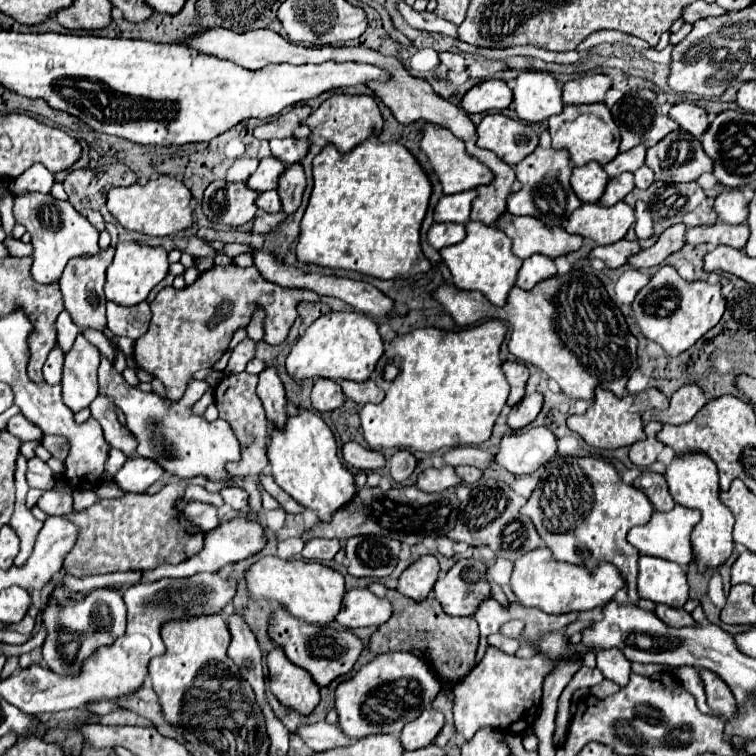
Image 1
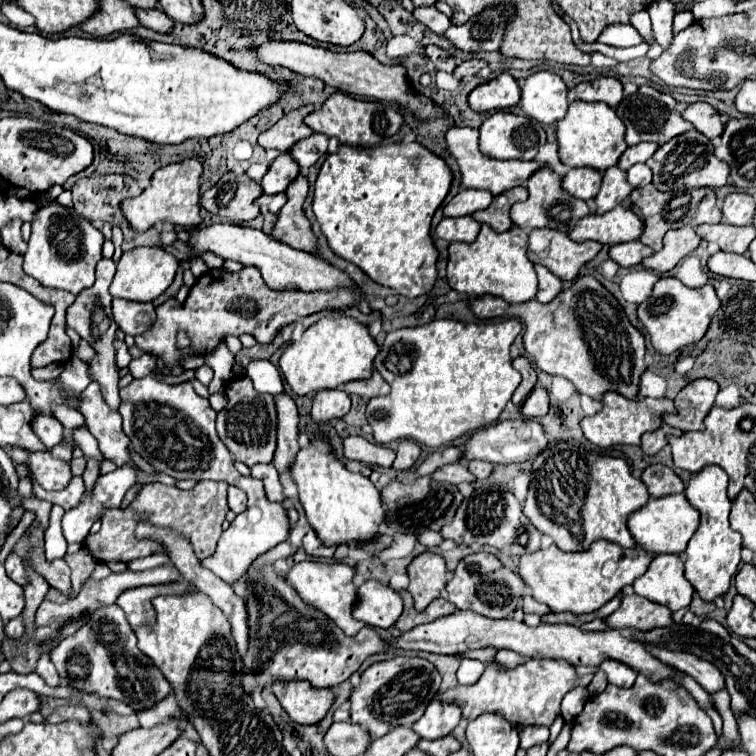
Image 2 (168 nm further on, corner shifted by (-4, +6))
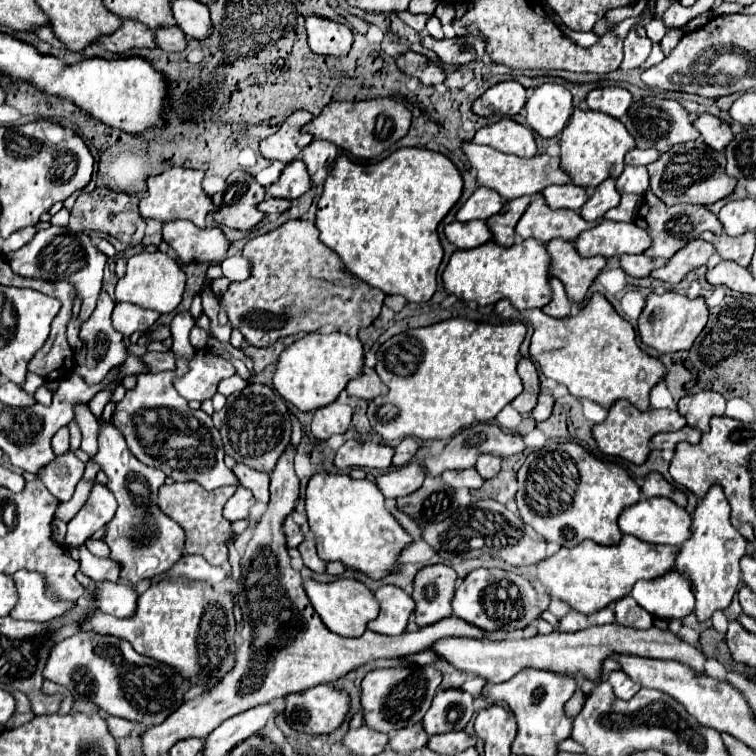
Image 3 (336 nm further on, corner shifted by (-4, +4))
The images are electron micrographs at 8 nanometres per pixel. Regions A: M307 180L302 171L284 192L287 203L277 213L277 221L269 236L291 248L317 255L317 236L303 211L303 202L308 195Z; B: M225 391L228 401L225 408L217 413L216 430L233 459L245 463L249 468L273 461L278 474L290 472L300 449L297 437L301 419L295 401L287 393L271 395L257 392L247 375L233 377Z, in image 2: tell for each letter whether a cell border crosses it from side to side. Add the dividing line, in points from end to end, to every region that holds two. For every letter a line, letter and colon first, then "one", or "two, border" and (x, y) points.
A: one
B: two, border (274, 395), (277, 427), (273, 460)

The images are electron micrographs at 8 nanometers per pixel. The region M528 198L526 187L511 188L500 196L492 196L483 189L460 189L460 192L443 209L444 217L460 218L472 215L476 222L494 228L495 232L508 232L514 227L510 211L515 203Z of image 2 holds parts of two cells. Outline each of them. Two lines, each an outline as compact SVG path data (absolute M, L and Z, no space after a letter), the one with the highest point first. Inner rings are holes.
M525 186L511 188L511 191L494 196L489 208L473 213L472 217L476 222L494 228L495 232L508 232L511 227L515 226L510 217L511 207L514 207L515 203L524 202L527 198L528 190Z
M460 189L460 192L443 209L444 217L460 218L490 207L494 196L483 189Z

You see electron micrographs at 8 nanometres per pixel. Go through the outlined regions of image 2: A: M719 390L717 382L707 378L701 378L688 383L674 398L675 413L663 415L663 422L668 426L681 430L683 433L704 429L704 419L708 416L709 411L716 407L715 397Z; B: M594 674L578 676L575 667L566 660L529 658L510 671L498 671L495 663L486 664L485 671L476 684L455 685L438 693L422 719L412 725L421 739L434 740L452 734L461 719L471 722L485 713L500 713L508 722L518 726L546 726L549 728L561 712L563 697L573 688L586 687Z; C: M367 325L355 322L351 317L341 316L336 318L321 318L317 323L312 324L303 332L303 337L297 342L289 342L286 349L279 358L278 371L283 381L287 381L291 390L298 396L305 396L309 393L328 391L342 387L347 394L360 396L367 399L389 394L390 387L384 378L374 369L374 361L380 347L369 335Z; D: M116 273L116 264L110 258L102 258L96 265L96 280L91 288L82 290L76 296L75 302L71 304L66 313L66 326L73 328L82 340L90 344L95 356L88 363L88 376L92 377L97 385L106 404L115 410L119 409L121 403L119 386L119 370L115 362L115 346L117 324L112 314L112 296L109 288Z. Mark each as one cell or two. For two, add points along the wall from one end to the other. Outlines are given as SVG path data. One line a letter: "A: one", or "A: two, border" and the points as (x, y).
A: one
B: two, border (437, 698), (457, 702), (461, 706), (462, 718)
C: two, border (374, 369), (369, 377), (353, 379), (341, 386)
D: one

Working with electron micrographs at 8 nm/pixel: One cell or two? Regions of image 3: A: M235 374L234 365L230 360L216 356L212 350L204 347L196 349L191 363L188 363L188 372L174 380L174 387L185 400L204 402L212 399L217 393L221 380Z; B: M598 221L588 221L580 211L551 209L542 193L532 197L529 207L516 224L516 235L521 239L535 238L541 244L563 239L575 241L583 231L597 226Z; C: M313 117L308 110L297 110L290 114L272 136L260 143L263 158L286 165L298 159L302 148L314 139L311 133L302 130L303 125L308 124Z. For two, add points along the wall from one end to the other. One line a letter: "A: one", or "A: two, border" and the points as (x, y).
A: one
B: one
C: one

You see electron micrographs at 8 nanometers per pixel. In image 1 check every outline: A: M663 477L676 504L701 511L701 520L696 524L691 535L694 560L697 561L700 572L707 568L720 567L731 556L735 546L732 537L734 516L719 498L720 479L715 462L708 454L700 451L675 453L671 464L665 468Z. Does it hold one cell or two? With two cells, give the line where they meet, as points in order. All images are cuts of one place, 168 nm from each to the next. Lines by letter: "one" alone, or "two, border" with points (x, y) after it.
A: one

